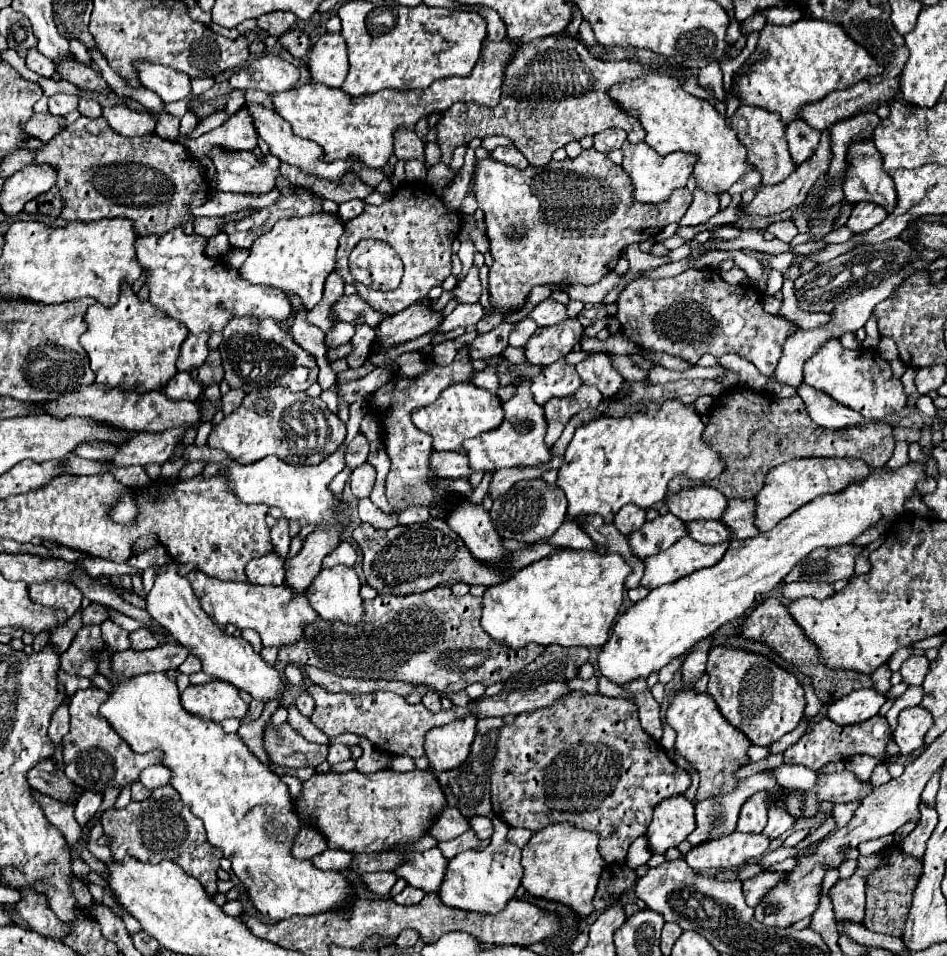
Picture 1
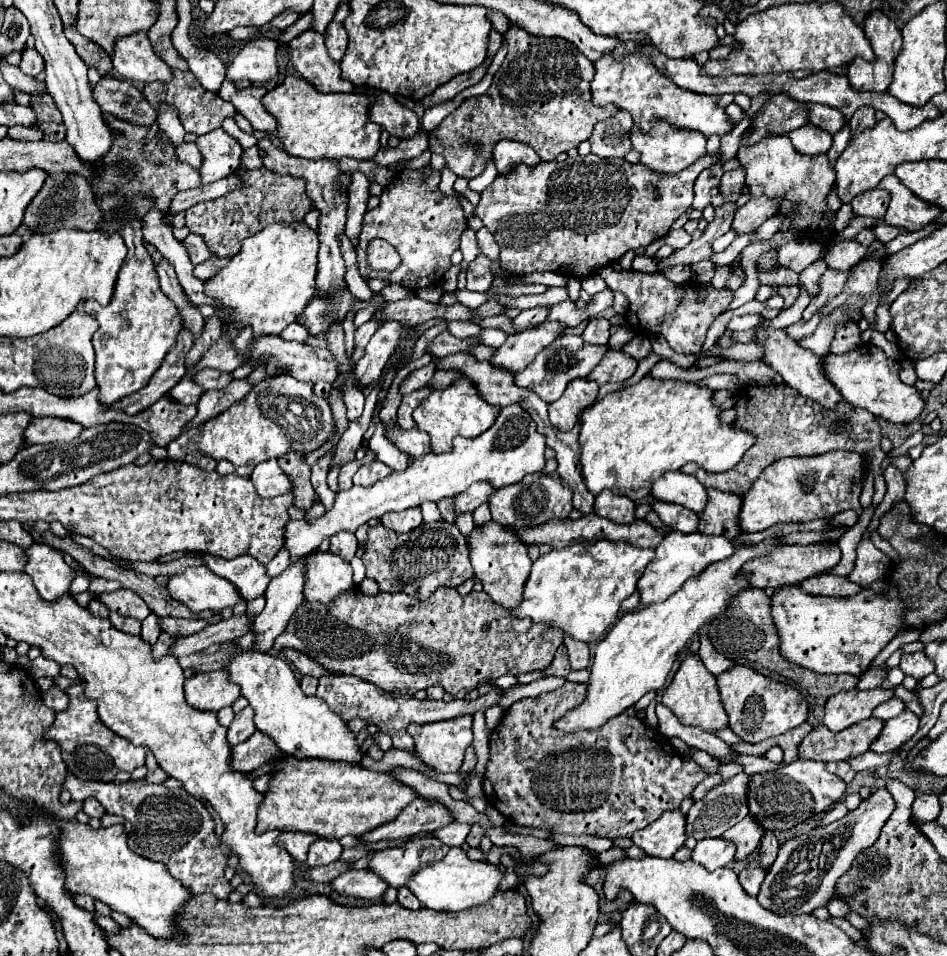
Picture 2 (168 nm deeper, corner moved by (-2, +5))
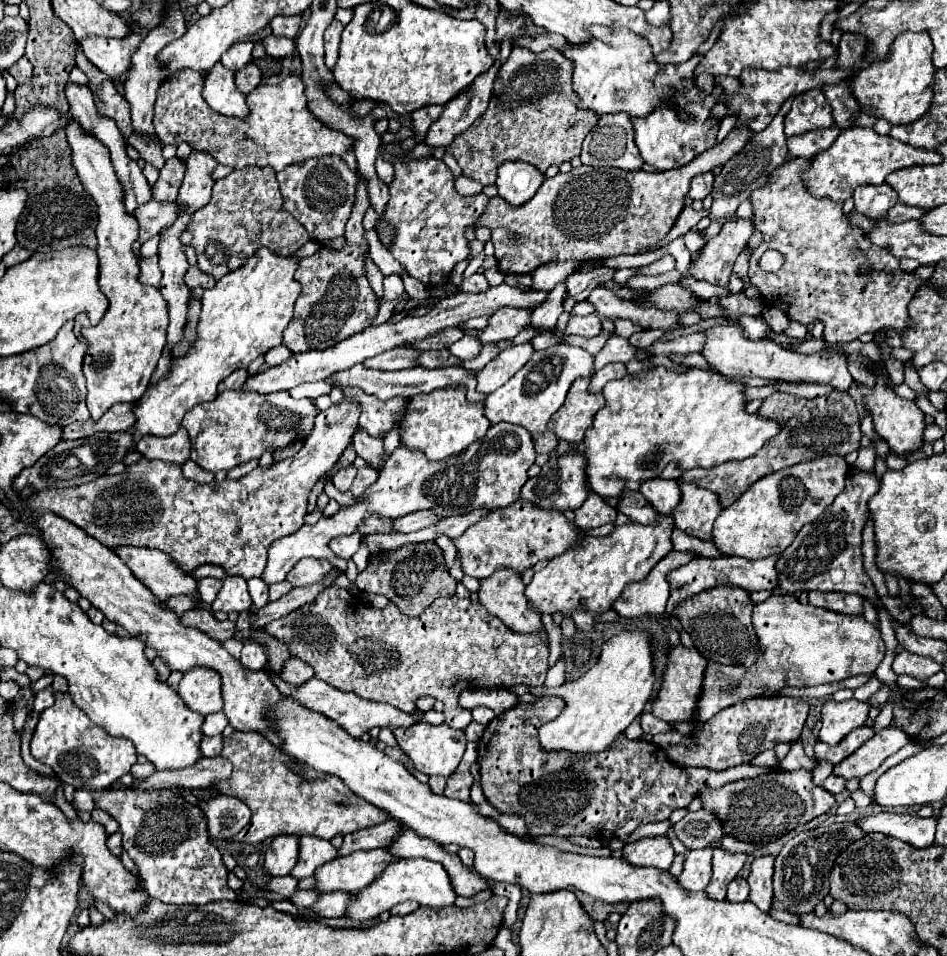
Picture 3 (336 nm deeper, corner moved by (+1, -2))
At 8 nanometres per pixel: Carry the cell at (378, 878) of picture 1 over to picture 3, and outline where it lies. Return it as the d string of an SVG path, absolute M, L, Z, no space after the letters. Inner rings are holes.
M343 891L325 893L325 895L319 895L319 899L311 905L311 911L317 917L341 917L345 913L349 899L351 899L351 895L343 893Z

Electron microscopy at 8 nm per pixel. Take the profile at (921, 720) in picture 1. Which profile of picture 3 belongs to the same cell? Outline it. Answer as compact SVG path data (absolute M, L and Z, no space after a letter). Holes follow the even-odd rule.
M887 727L873 735L867 743L863 743L861 749L857 749L853 755L843 759L839 765L835 765L833 775L843 777L845 781L857 777L865 777L867 773L875 771L887 757L897 753L903 745L907 745L911 739L895 727Z

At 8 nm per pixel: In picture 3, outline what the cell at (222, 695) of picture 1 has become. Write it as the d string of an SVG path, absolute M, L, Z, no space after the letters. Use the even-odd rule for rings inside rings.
M207 667L189 669L179 681L177 693L191 711L201 713L203 717L223 709L221 677L213 669Z

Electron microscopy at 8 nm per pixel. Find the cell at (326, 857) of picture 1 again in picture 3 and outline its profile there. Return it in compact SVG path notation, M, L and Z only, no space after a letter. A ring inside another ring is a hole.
M303 835L303 837L299 837L297 865L293 867L293 871L289 875L295 877L295 879L311 877L317 867L321 867L323 863L327 863L327 861L331 861L335 857L337 857L337 849L329 841L319 839L319 837Z

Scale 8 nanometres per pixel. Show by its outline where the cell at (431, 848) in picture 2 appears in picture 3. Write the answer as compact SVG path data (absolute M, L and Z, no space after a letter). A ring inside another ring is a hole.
M387 849L373 851L357 851L347 857L337 857L334 860L317 867L315 891L317 893L333 893L333 891L359 891L367 887L377 875L389 865L397 861Z

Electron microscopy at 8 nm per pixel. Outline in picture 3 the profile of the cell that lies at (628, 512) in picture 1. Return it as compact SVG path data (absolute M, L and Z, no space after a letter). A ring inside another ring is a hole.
M589 493L587 501L575 511L575 525L579 529L591 529L601 527L605 523L613 523L617 517L617 509L607 505L599 495Z

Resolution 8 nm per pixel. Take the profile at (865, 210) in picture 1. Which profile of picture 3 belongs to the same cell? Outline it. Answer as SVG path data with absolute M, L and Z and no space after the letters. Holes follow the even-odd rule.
M887 183L863 185L863 187L857 187L857 191L853 193L853 199L855 199L857 213L877 219L877 217L887 215L887 209L897 203L897 193Z

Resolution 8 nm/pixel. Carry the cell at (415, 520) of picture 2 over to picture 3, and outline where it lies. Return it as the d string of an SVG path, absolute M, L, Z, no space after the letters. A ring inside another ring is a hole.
M369 515L369 519L365 519L365 523L361 523L361 527L357 527L359 533L369 535L369 533L393 533L391 529L391 519L381 519L379 515Z

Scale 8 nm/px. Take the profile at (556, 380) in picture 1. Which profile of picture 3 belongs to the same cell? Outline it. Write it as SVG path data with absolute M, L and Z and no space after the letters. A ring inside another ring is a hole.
M555 345L543 351L535 351L531 359L517 371L515 377L511 377L505 385L501 385L497 391L493 391L485 399L485 417L491 421L491 425L497 425L501 421L521 425L525 427L535 443L537 453L551 453L553 447L557 447L557 437L549 435L547 423L555 411L565 401L565 395L571 387L571 383L577 377L593 375L593 355L589 355L581 347L573 345Z

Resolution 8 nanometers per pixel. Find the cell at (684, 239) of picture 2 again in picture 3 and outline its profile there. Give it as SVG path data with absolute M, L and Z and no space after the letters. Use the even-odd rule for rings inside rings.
M689 231L685 237L685 245L687 245L687 249L693 253L693 251L699 251L703 245L705 245L705 235L701 233L701 231Z

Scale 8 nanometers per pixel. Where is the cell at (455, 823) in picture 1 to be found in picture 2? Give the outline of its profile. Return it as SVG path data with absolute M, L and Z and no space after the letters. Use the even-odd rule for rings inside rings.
M418 796L412 804L408 804L400 812L400 816L396 820L392 820L390 824L384 824L384 826L364 834L362 840L380 842L380 840L408 838L408 836L418 834L418 832L434 832L434 830L444 828L444 826L448 826L452 822L454 822L454 818L452 818L450 810L442 802Z

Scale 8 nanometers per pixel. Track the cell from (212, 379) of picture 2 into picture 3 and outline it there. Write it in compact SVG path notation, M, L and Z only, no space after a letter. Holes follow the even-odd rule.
M237 369L237 371L233 371L233 373L219 385L219 391L239 389L239 387L243 387L245 381L247 381L247 369Z

